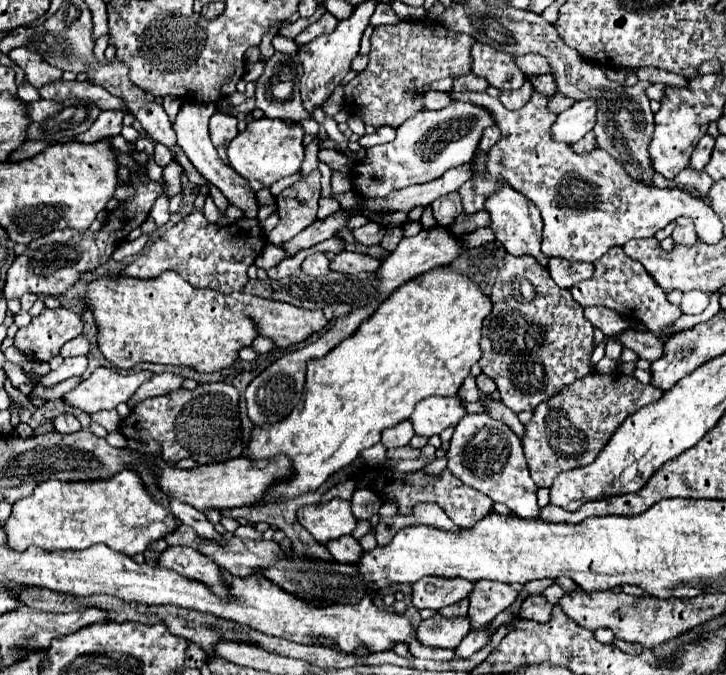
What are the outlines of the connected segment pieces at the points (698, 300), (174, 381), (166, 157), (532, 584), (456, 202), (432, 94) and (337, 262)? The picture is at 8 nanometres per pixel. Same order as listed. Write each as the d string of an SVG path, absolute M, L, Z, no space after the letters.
M685 292L681 300L681 310L685 314L701 314L709 306L709 294L707 292Z
M163 372L163 374L155 374L149 382L145 382L135 396L129 400L129 406L135 406L137 402L145 400L147 396L161 396L161 394L169 394L175 392L183 386L185 378L181 374L173 374L173 372Z
M155 140L155 152L153 152L153 158L155 158L155 162L157 162L159 166L167 166L167 164L173 160L173 154L171 154L171 150L169 150L167 146L163 146L161 142Z
M545 578L541 580L533 580L524 585L524 590L529 591L530 596L542 594L543 591L555 582L555 579Z
M451 192L451 194L437 198L431 206L433 206L433 216L435 216L437 224L443 224L443 226L449 226L463 212L461 198L457 192Z
M429 90L423 98L423 108L425 110L439 110L439 108L445 108L449 102L453 102L453 96L449 96L449 92Z
M341 252L331 260L331 270L343 274L357 274L357 272L375 272L381 266L377 258L359 254L359 252Z

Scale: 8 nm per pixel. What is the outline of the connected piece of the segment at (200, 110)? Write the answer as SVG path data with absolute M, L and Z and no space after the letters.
M183 102L181 110L179 110L179 116L177 116L177 122L175 122L175 132L177 132L177 144L185 150L185 154L189 156L191 164L199 170L201 176L205 176L213 186L217 186L225 198L243 210L245 218L247 220L255 220L259 222L259 202L255 198L255 192L253 188L249 188L249 182L247 180L241 180L241 176L237 176L237 172L233 172L233 168L229 168L227 164L223 164L223 160L217 156L217 150L215 146L211 144L211 138L209 138L209 128L207 128L207 122L211 118L211 114L215 112L215 104L205 104L205 102Z

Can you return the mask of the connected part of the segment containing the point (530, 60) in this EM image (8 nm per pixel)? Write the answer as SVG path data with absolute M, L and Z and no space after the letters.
M521 56L521 58L515 58L517 66L521 68L521 72L527 74L533 74L533 76L539 76L539 74L545 74L549 72L549 64L545 58L541 56Z

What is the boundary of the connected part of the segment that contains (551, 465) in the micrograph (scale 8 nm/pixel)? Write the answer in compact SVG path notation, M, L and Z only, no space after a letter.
M621 370L611 374L593 372L581 380L575 380L575 384L565 386L551 400L539 404L533 412L533 420L527 424L523 448L531 478L537 482L537 486L551 488L553 480L561 472L591 464L611 440L615 430L625 422L625 418L639 408L657 402L661 396L661 388L653 384L645 386Z

